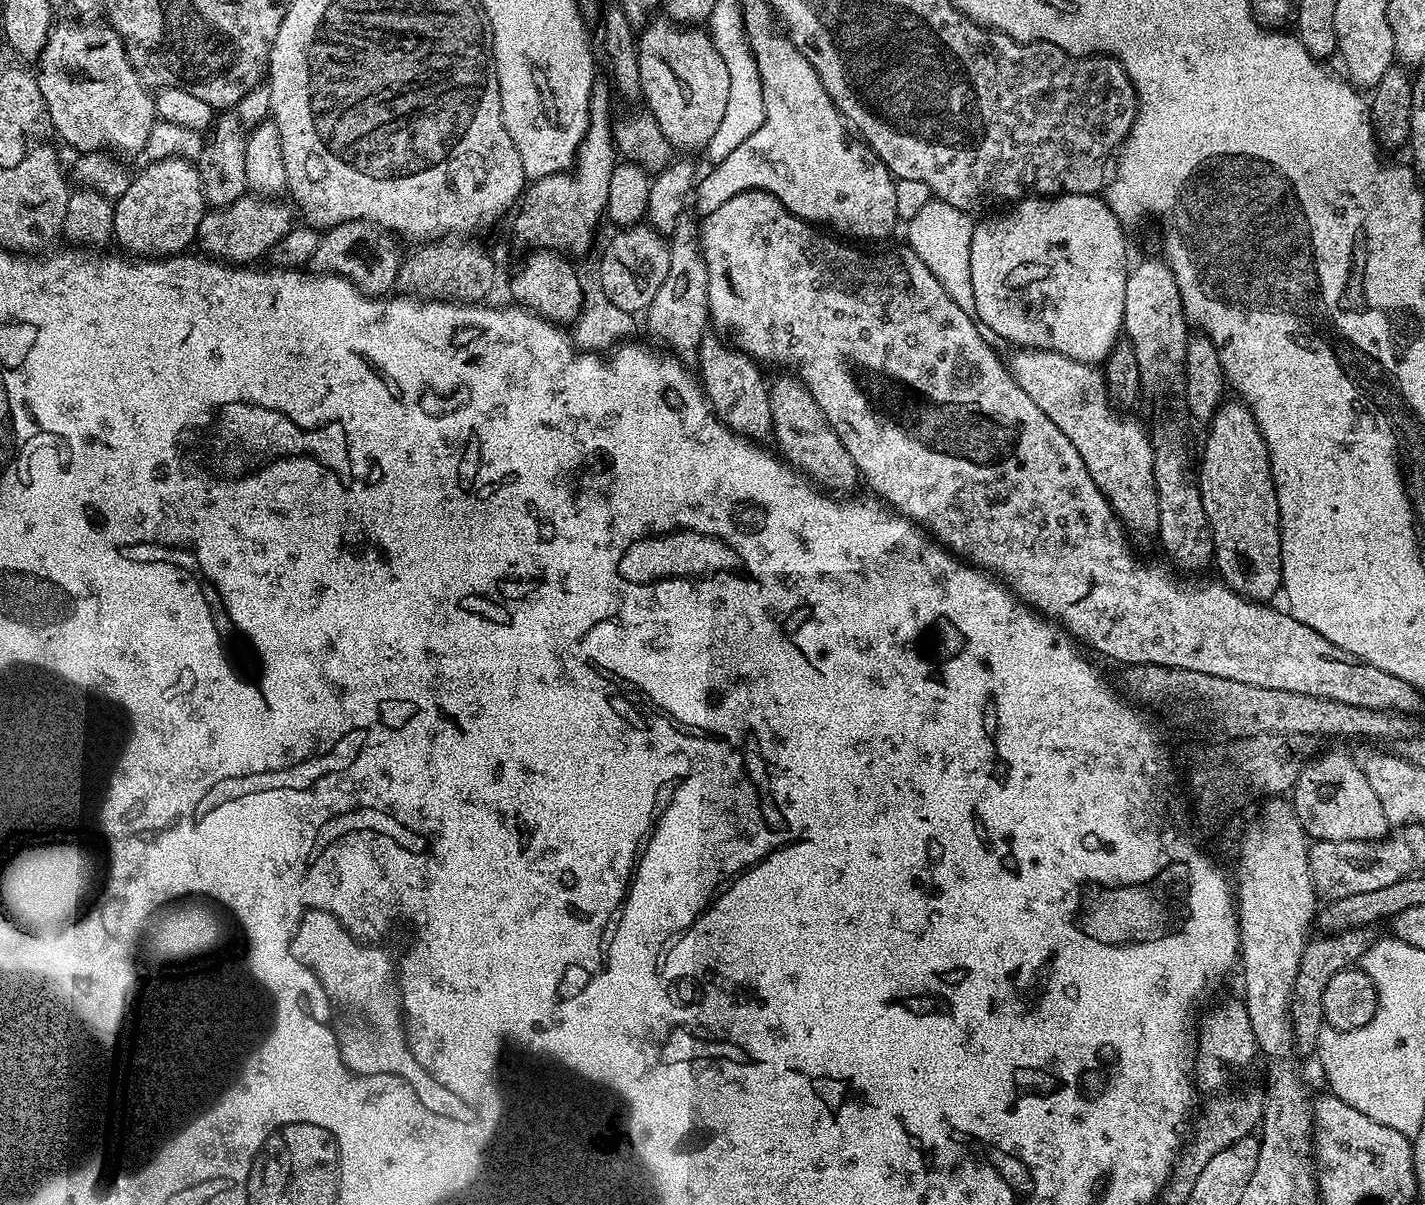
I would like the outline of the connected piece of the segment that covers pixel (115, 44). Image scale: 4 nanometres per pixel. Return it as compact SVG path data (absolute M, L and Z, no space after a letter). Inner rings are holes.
M57 23L49 32L48 41L38 57L40 69L35 69L34 72L38 87L45 98L46 110L52 123L51 131L60 135L70 147L77 148L77 153L80 154L107 150L124 157L132 156L135 152L143 153L146 138L150 138L150 130L158 119L153 93L141 82L134 66L130 66L124 43L111 26L103 23L72 23L76 24Z

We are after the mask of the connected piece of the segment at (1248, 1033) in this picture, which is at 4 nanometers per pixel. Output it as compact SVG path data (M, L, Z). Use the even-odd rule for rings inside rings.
M1239 999L1228 1000L1221 1008L1212 1008L1203 1013L1198 1024L1196 1038L1196 1058L1194 1061L1194 1083L1197 1089L1216 1094L1235 1072L1240 1072L1255 1056L1258 1056L1254 1030L1250 1026L1248 1009Z

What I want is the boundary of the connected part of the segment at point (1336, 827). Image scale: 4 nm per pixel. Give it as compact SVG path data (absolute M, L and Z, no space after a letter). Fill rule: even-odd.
M1332 748L1316 756L1296 773L1296 782L1290 789L1290 803L1296 811L1304 835L1313 841L1329 840L1383 840L1389 835L1390 825L1378 794L1370 787L1370 778L1348 752Z

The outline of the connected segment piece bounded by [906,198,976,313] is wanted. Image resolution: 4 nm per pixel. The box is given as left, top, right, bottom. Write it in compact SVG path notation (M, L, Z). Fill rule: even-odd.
M935 198L926 202L922 210L918 211L918 214L915 214L914 218L906 224L908 228L907 247L916 252L918 258L926 262L926 266L930 266L930 274L941 278L952 276L950 288L954 302L958 302L962 310L971 313L976 311L976 304L972 301L974 286L970 282L970 238L973 227L974 220L969 213L950 206L950 202Z

